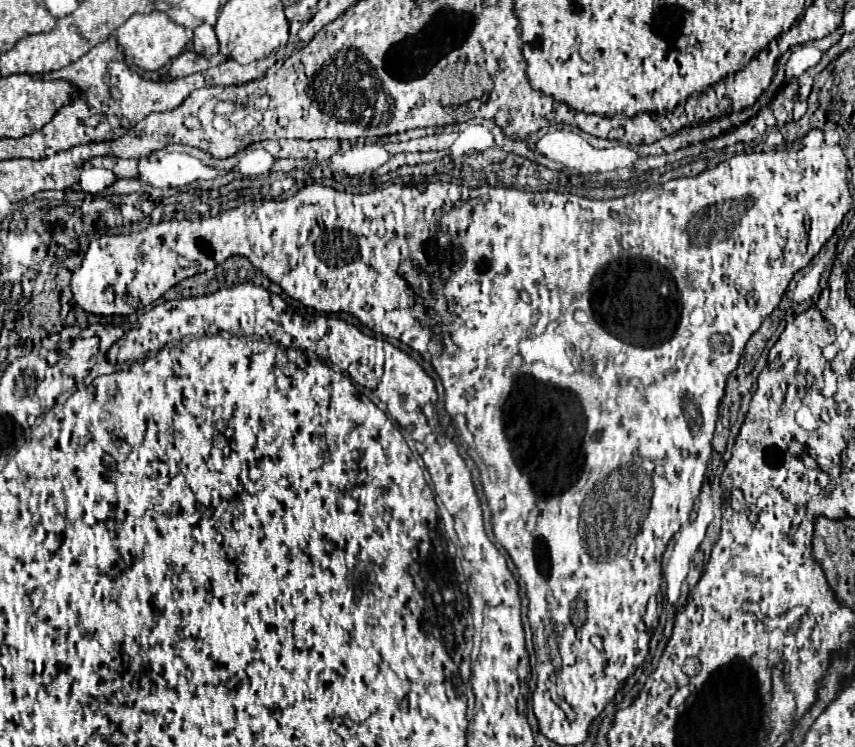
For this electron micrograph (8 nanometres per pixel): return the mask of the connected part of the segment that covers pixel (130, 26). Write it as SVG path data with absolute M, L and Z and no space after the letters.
M154 10L152 14L134 14L116 30L118 48L124 52L124 56L136 58L136 66L144 70L160 70L164 68L174 56L184 52L184 46L188 42L184 26L176 24L172 18L168 18L166 12Z

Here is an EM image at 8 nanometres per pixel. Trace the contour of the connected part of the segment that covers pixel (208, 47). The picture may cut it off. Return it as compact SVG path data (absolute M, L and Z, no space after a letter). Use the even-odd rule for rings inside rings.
M200 24L194 30L194 52L212 58L218 54L218 38L210 24Z

